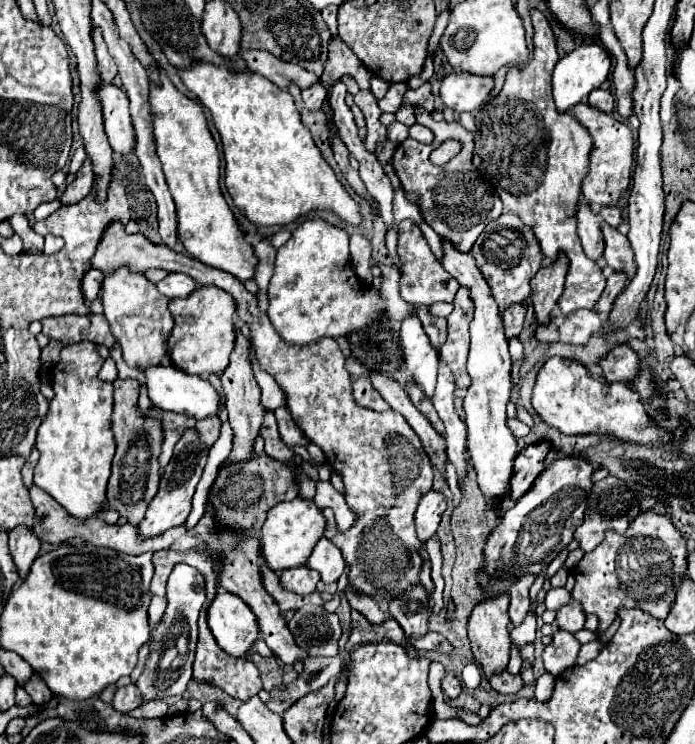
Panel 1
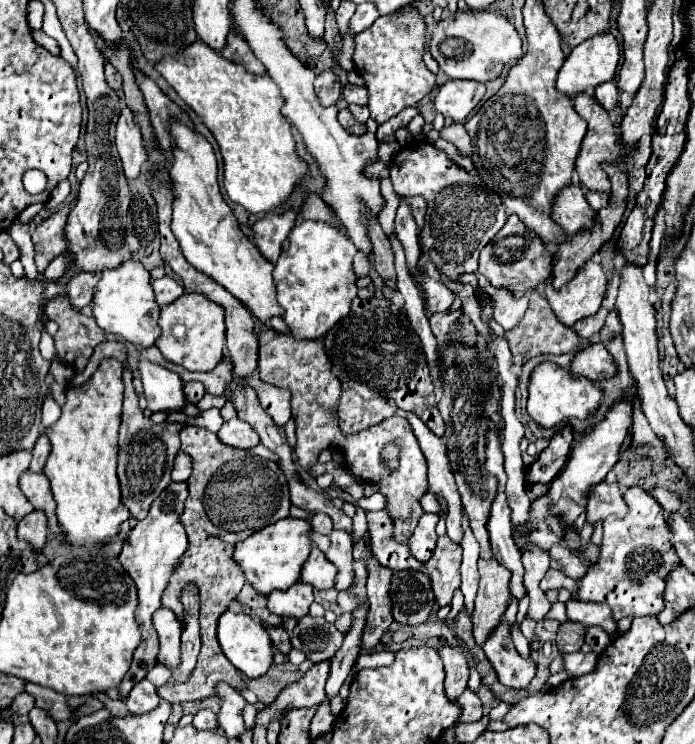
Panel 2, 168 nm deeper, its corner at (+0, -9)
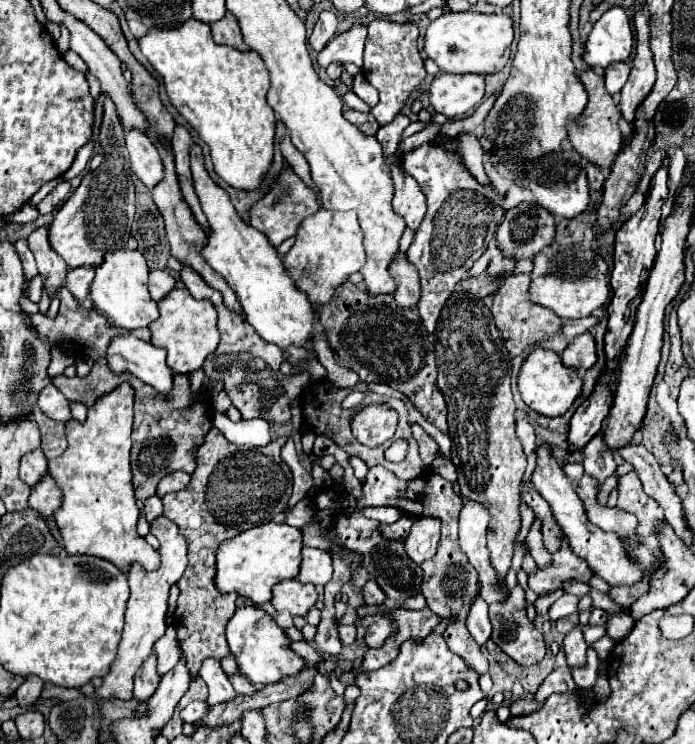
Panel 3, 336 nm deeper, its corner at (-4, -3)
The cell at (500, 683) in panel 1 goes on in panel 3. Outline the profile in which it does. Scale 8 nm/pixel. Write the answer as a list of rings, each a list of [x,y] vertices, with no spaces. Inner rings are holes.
[[[517,584],[511,592],[507,602],[501,604],[491,604],[489,606],[489,618],[493,624],[493,642],[505,652],[509,654],[517,664],[521,666],[531,666],[543,660],[545,656],[545,642],[543,642],[543,634],[533,626],[533,622],[527,618],[525,612],[525,590]]]

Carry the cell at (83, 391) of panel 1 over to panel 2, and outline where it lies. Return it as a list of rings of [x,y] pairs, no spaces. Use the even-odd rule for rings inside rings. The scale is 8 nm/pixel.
[[[103,358],[91,376],[89,382],[81,386],[69,386],[67,388],[67,400],[63,404],[61,418],[45,430],[47,438],[51,440],[51,454],[45,462],[43,474],[47,476],[51,484],[51,492],[57,502],[57,518],[59,524],[65,530],[67,544],[73,546],[85,546],[91,554],[97,554],[99,546],[113,536],[119,534],[121,522],[129,518],[127,508],[121,504],[121,492],[119,492],[119,480],[115,474],[117,466],[117,432],[121,422],[121,402],[123,402],[123,382],[121,382],[123,366],[119,360]]]

